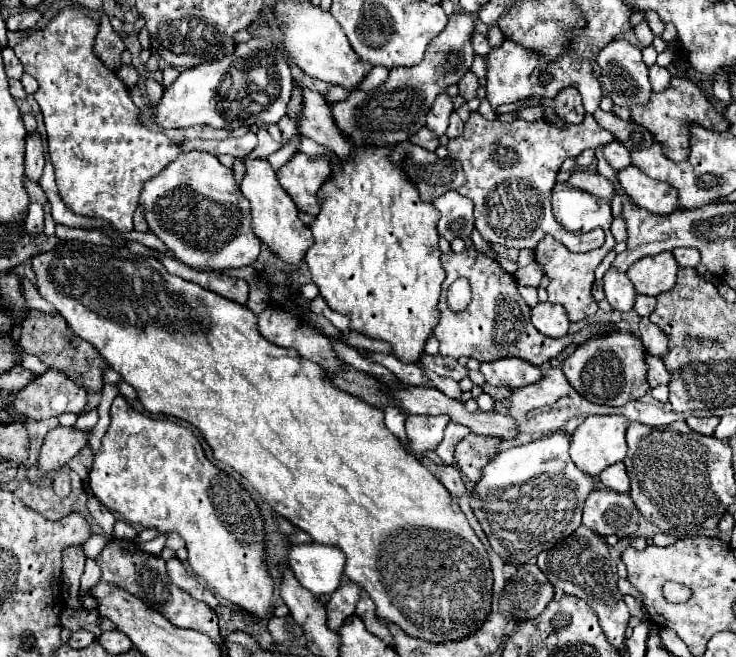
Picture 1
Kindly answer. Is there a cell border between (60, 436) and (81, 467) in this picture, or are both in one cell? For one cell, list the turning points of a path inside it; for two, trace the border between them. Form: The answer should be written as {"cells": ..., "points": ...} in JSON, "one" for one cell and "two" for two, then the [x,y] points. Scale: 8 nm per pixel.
{"cells":"two","points":[[66,465],[67,461],[69,461],[71,457],[78,455],[81,452],[81,449],[84,449],[86,446],[88,446]]}

